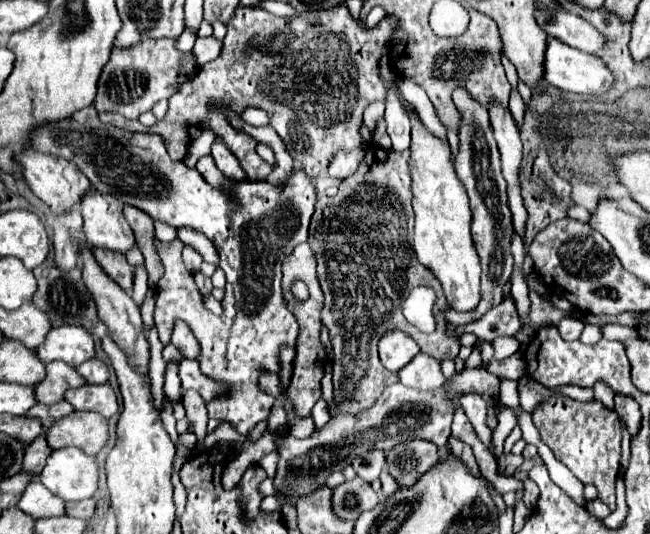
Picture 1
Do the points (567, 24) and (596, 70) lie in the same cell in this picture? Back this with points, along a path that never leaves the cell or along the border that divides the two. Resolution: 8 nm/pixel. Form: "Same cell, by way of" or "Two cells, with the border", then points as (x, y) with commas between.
Two cells, with the border (548, 37), (559, 39), (561, 42), (577, 48), (577, 50), (598, 55)

